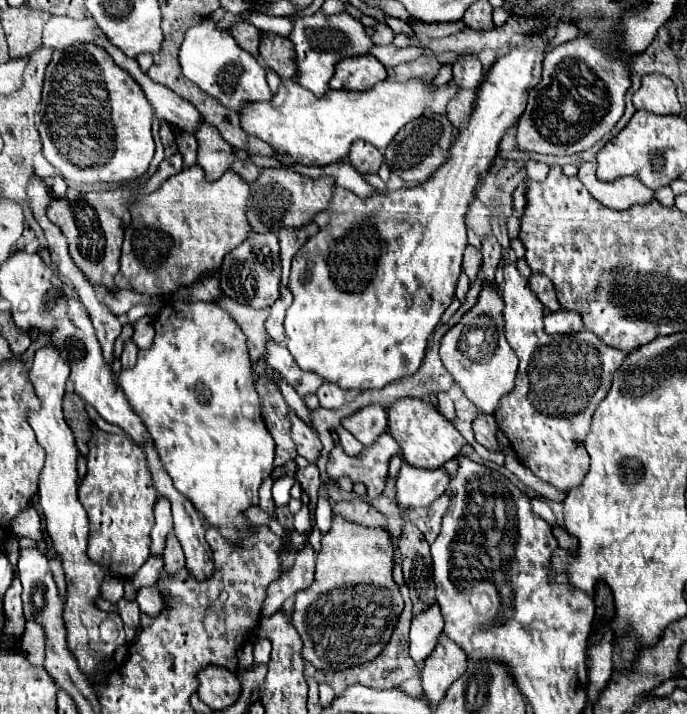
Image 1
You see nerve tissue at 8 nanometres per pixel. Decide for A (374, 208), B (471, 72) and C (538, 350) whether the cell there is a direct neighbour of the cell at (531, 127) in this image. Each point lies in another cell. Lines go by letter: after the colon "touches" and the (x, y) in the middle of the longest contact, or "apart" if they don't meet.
A: touches (532, 88)
B: apart
C: apart

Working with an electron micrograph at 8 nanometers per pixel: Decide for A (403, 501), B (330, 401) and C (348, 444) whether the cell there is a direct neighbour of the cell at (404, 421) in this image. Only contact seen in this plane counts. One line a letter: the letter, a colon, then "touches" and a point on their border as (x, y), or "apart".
A: touches (421, 467)
B: apart
C: apart

